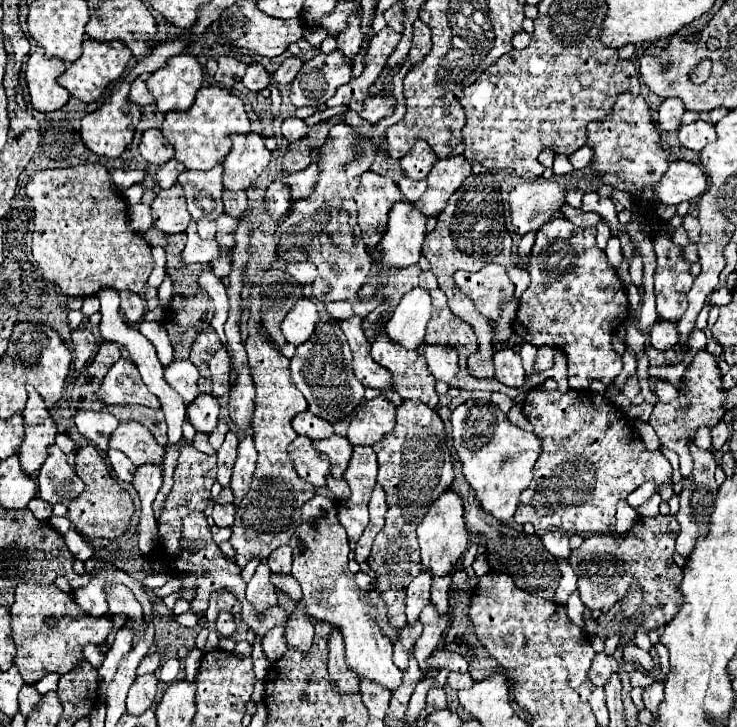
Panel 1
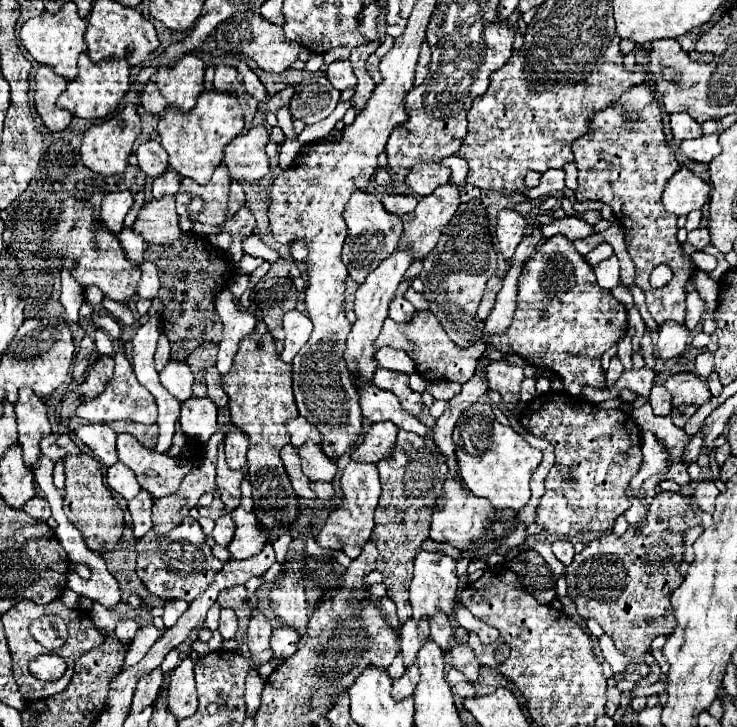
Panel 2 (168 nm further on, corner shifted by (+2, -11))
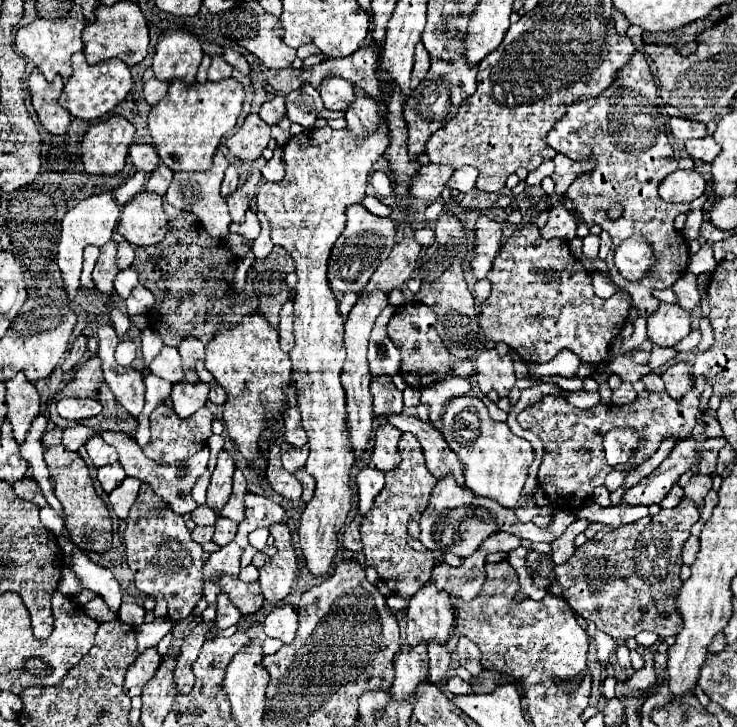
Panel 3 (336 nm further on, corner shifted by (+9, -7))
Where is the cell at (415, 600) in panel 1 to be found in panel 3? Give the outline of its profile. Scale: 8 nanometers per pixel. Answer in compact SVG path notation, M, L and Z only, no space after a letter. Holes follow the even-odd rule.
M419 644L419 648L403 646L401 654L395 660L395 682L391 686L393 700L407 700L415 696L417 686L429 680L429 658L427 646Z

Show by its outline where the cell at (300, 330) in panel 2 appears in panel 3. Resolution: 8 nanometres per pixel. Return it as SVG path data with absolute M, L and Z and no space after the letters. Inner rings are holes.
M287 300L281 308L281 320L279 320L279 342L283 352L291 352L293 348L293 302Z

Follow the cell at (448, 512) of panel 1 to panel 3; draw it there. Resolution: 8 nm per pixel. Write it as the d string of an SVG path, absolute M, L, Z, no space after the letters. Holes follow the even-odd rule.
M431 582L419 588L407 610L407 644L447 644L453 636L453 628L455 616L447 592L437 590Z

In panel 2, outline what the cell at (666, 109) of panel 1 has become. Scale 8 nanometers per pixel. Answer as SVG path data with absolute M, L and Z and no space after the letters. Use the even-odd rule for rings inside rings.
M670 114L670 126L672 126L672 134L676 142L702 136L700 124L692 116L686 116L686 114Z

